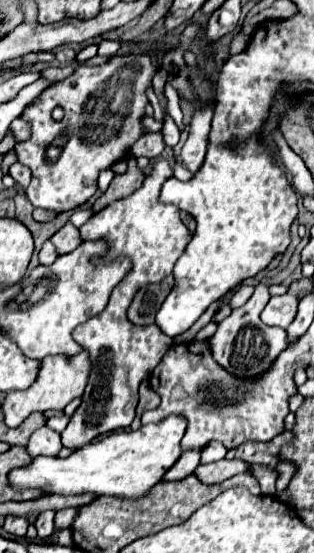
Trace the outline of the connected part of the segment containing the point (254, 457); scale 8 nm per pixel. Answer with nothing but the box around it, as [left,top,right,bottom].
[231,431,293,467]

